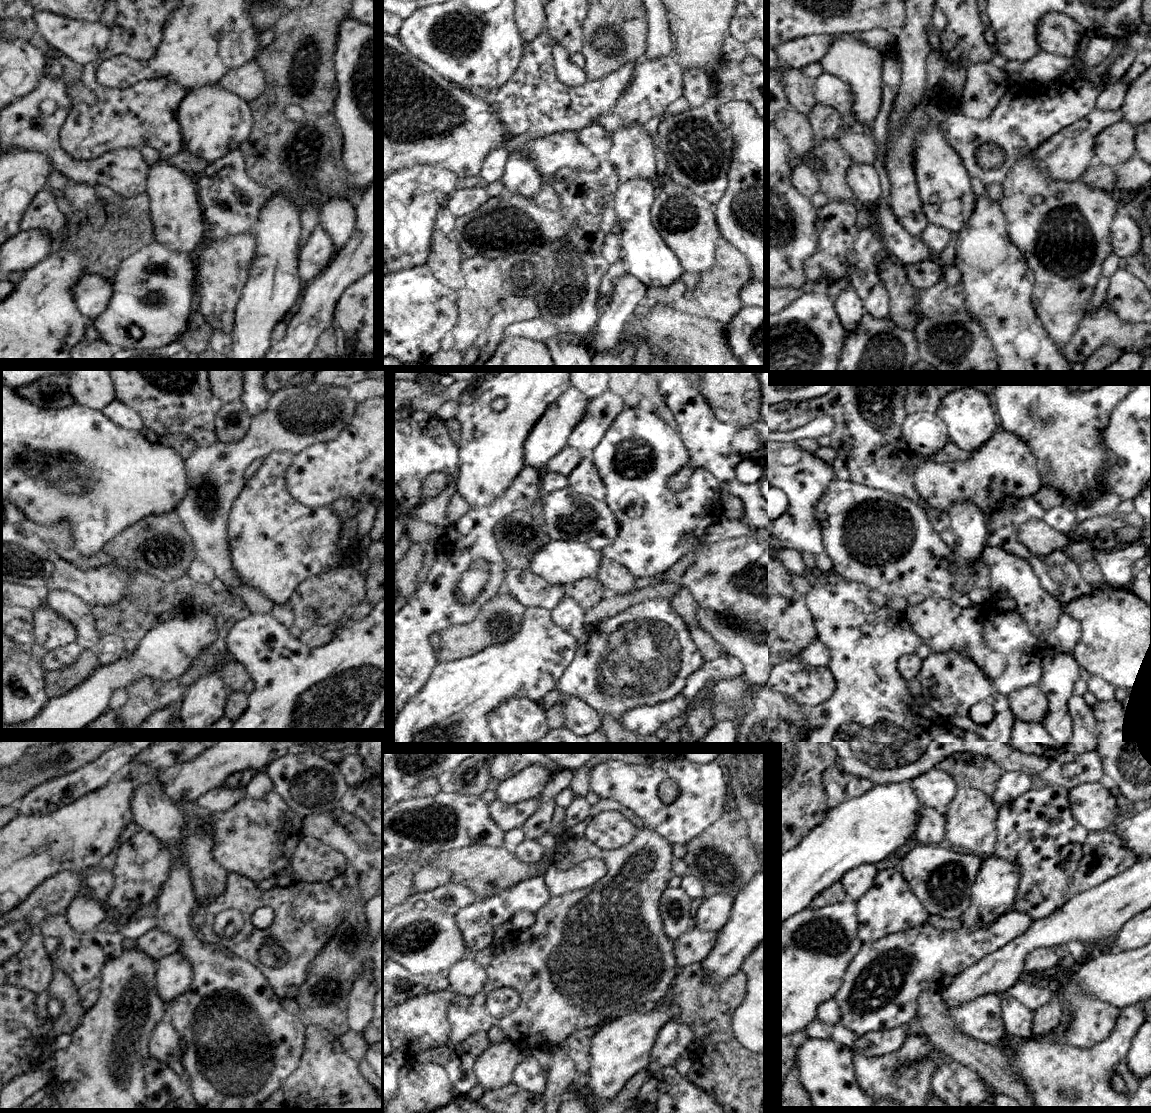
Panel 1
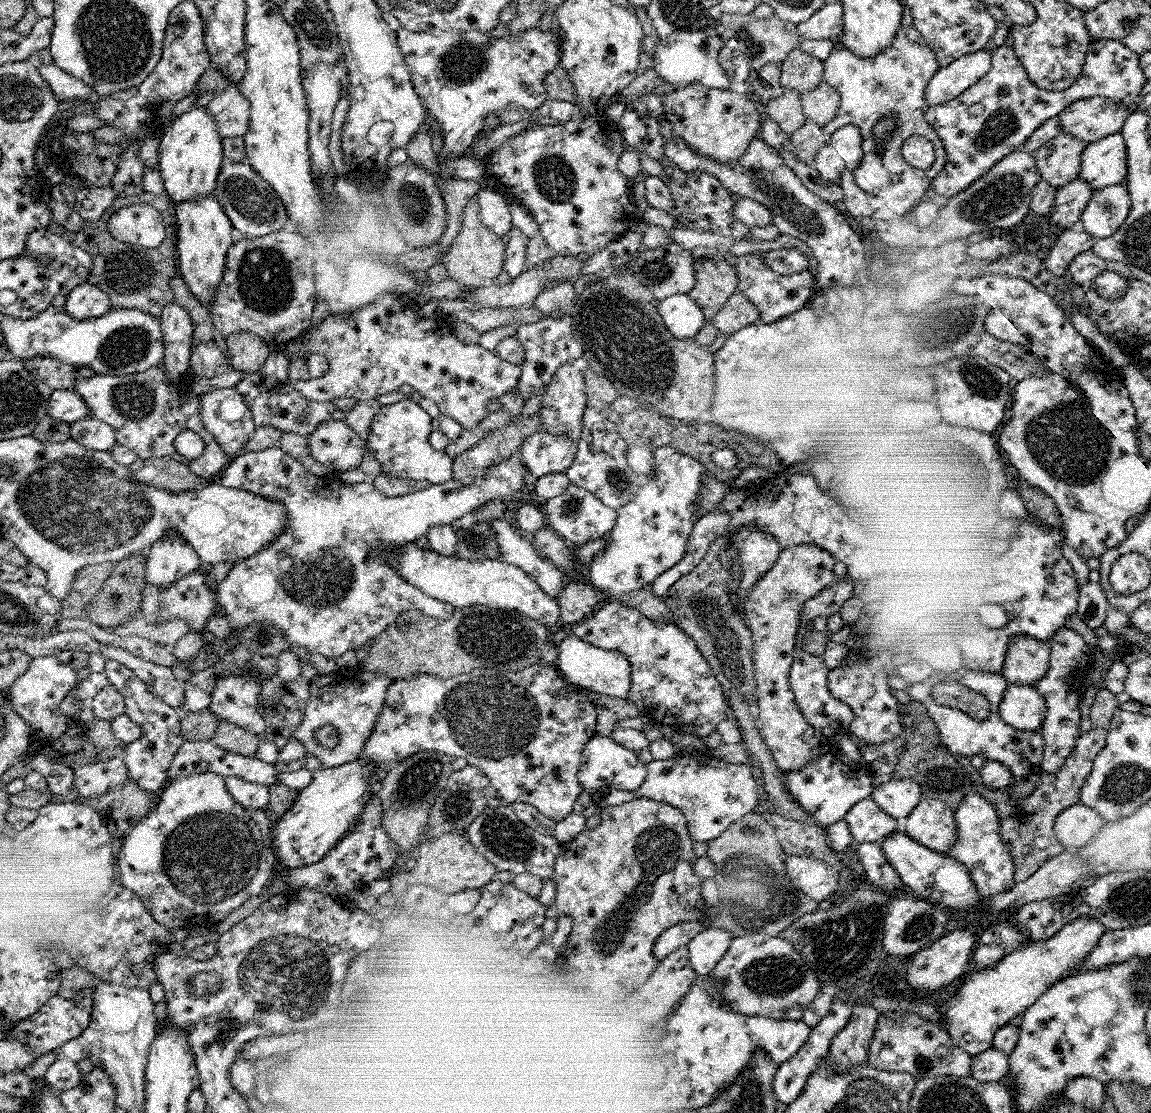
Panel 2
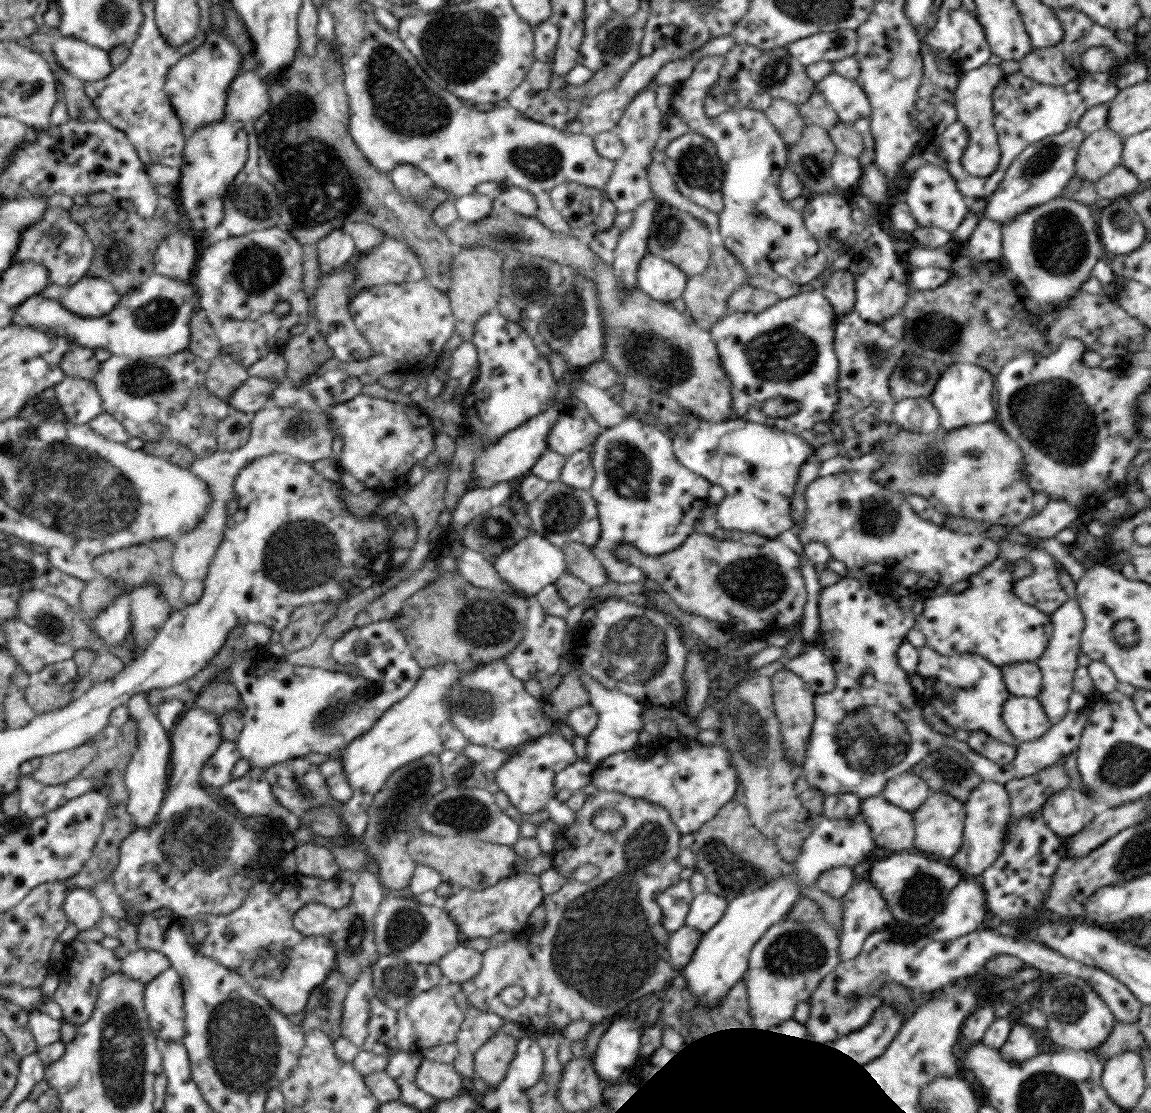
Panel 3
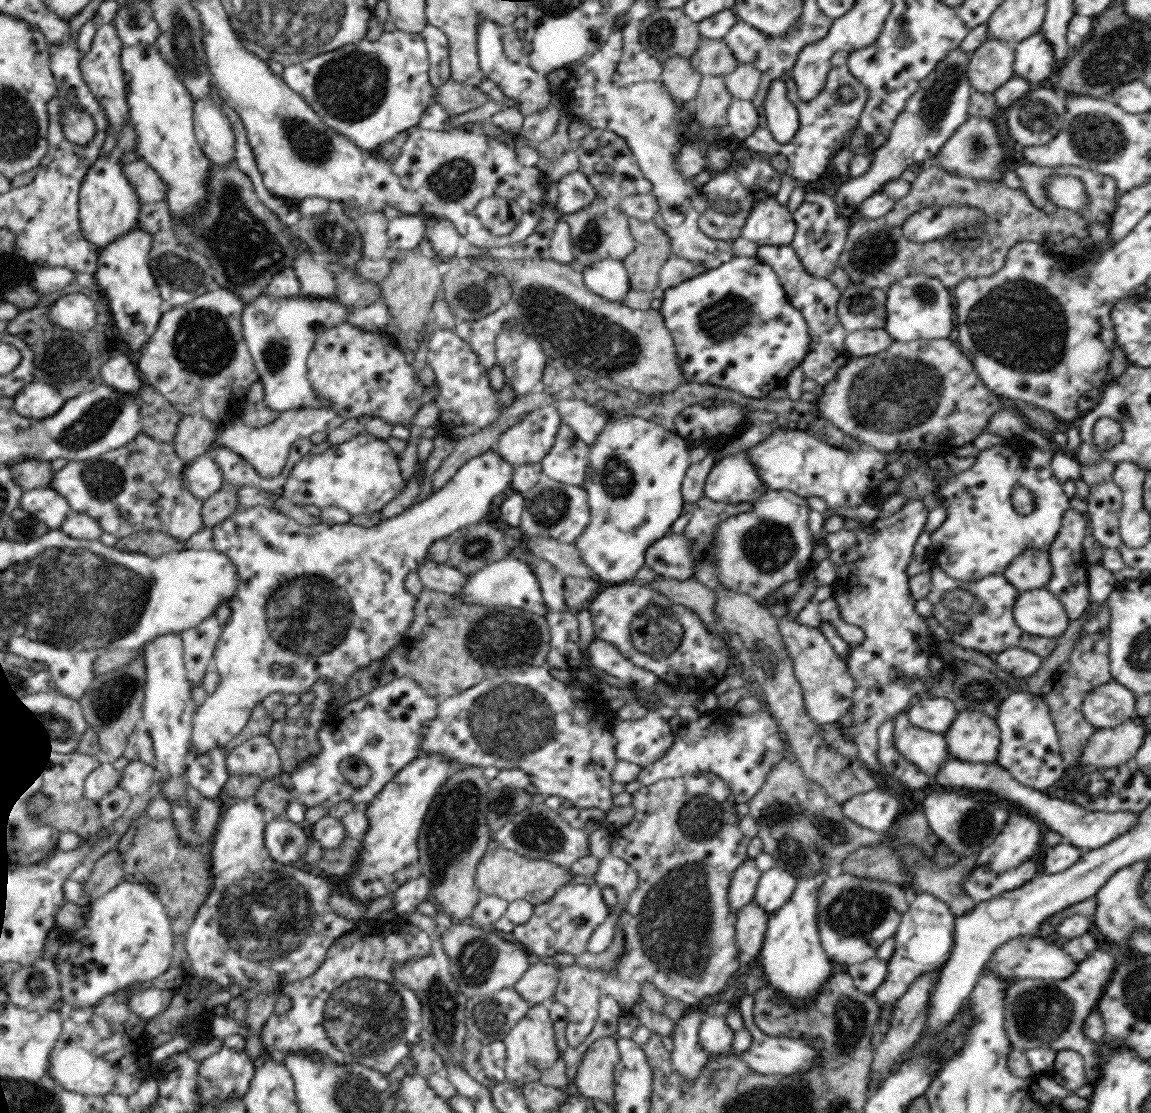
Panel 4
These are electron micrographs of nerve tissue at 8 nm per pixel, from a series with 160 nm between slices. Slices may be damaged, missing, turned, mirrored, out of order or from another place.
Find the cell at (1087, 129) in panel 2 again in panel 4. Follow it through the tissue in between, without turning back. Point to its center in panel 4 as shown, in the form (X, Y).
(1016, 20)

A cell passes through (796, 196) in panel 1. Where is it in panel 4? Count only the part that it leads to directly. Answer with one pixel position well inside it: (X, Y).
(645, 115)

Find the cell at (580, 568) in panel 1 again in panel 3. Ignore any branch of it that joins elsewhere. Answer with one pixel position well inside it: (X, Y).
(534, 564)

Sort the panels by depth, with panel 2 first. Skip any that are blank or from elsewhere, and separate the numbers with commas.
2, 4, 3, 1

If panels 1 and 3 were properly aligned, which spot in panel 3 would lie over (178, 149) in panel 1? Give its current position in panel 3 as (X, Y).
(189, 163)

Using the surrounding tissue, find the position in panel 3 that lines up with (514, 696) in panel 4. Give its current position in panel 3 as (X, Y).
(486, 680)

